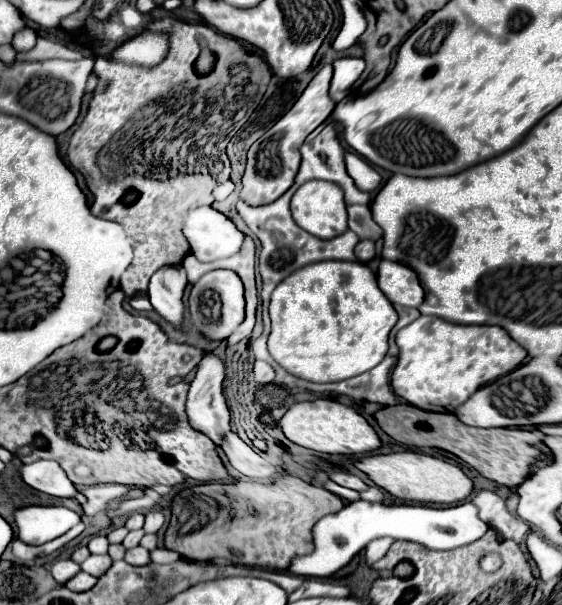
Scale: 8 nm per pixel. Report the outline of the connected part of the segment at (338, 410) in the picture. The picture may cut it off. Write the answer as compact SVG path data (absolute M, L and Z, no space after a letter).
M316 399L310 403L294 403L286 415L280 419L280 427L284 435L306 449L322 451L322 453L340 453L340 455L356 455L376 451L380 447L380 439L376 431L368 425L368 421L356 413L352 407L342 405L330 399Z

